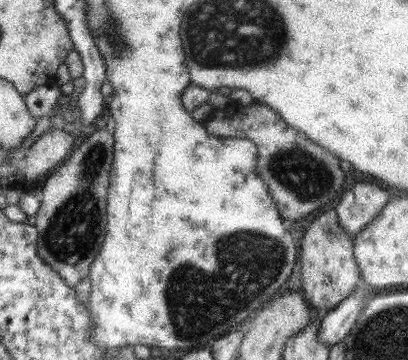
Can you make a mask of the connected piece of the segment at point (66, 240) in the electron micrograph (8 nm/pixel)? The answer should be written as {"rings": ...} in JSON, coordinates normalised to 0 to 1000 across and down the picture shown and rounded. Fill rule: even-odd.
{"rings":[[[262,358],[233,361],[130,475],[100,522],[103,556],[83,597],[83,628],[96,642],[88,706],[157,769],[167,794],[181,797],[216,769],[225,725],[250,681],[260,636],[260,525],[270,514],[277,433],[277,369]]]}

